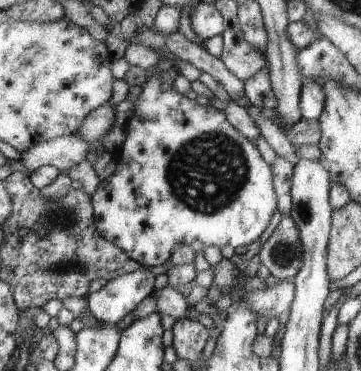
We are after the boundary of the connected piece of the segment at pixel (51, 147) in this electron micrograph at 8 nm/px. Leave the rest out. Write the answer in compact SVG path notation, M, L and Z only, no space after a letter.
M78 133L35 143L21 154L20 162L28 171L36 171L42 166L54 166L61 172L68 172L76 164L86 159L89 142Z

